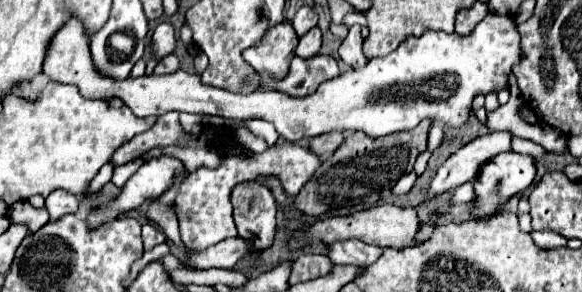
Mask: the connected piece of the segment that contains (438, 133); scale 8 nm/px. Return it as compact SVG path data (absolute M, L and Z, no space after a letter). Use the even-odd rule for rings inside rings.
M433 124L431 132L429 132L429 144L427 144L427 150L433 152L435 148L439 148L445 140L445 130L441 128L441 124Z

